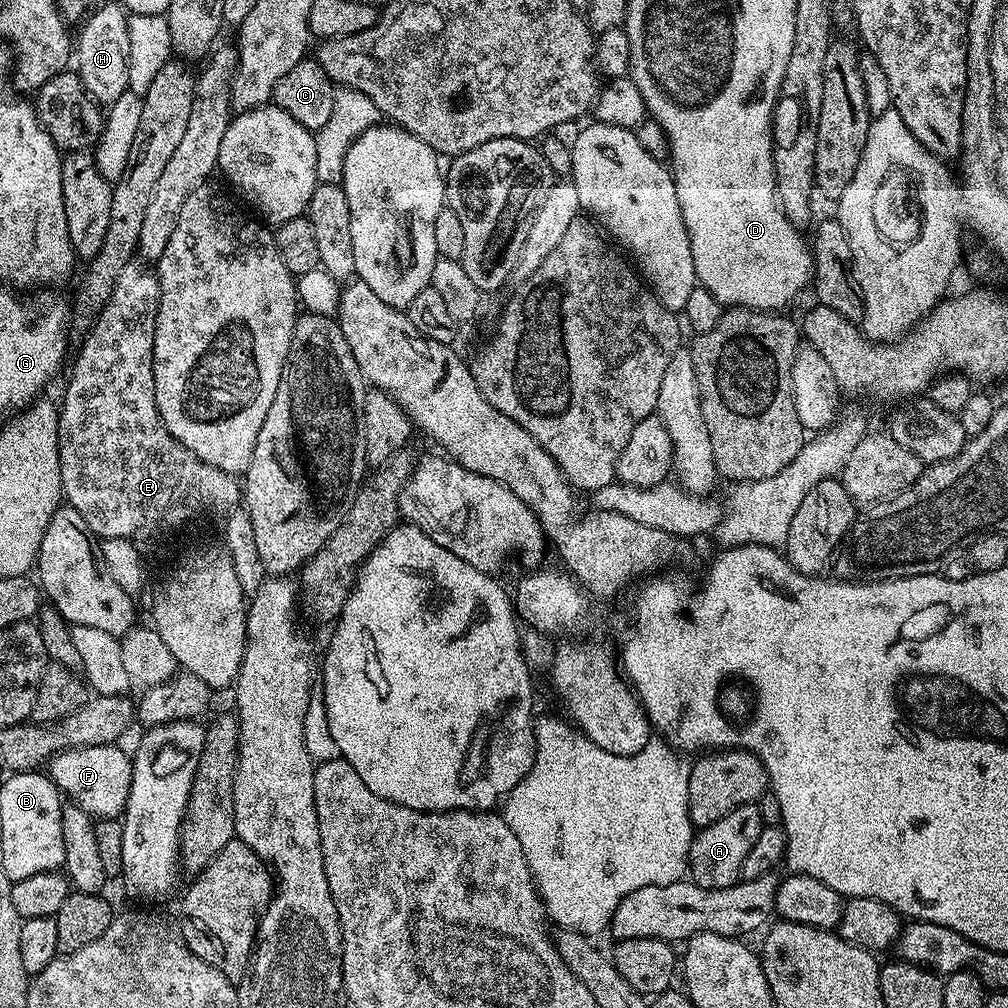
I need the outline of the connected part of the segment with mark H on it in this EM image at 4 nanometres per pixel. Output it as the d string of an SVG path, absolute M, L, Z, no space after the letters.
M119 3L116 4L104 4L100 9L97 7L83 21L84 29L81 30L80 36L78 32L78 39L74 44L74 71L88 95L101 106L111 106L122 93L129 91L129 13Z

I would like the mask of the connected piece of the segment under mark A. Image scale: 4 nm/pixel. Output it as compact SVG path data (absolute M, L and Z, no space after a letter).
M743 804L730 810L718 822L699 829L688 847L687 871L693 884L703 888L729 888L741 879L742 862L750 854L750 846L758 842L765 824L756 804Z

